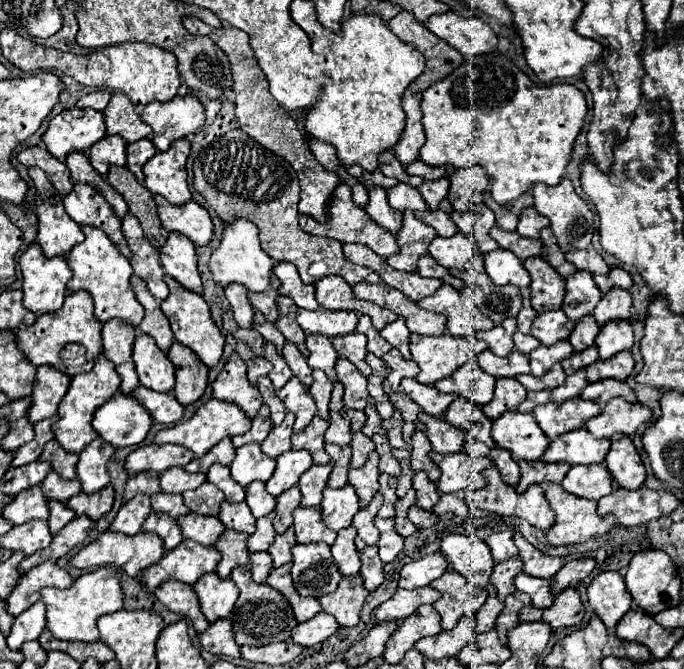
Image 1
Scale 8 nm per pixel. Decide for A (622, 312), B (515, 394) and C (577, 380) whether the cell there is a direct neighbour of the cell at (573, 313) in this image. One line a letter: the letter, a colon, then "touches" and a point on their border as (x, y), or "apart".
A: touches (597, 303)
B: apart
C: apart

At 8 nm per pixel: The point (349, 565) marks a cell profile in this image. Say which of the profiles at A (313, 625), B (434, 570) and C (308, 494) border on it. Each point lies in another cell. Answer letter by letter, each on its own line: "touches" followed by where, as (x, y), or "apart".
A: apart
B: apart
C: apart

